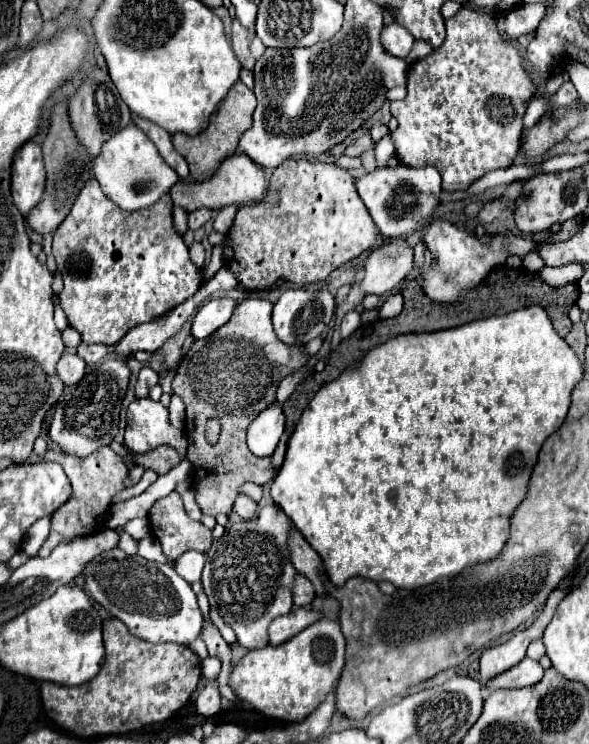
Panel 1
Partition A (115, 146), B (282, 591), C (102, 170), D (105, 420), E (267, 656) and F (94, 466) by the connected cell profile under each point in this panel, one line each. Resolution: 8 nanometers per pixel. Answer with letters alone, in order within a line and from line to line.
A C
B
D
E
F

